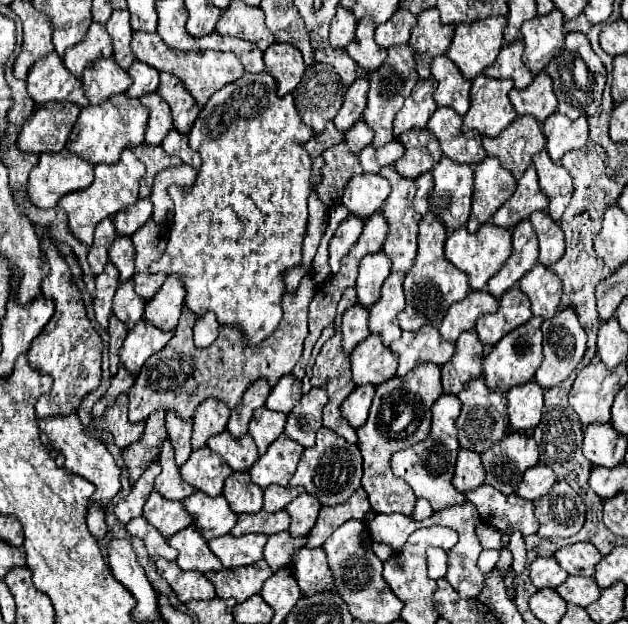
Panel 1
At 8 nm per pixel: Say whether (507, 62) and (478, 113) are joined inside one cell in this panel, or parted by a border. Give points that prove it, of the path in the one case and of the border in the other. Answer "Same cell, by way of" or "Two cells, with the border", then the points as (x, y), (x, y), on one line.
Two cells, with the border (483, 74), (487, 75), (488, 77), (496, 79), (511, 79), (511, 82), (513, 82), (513, 88)

